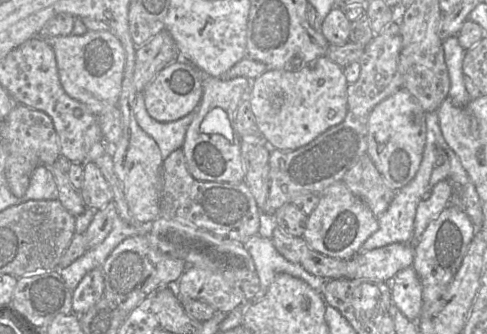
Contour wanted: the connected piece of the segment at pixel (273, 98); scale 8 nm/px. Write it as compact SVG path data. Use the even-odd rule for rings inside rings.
M320 56L301 70L267 69L251 80L248 92L259 134L271 149L295 150L305 146L346 117L347 80L343 68Z

